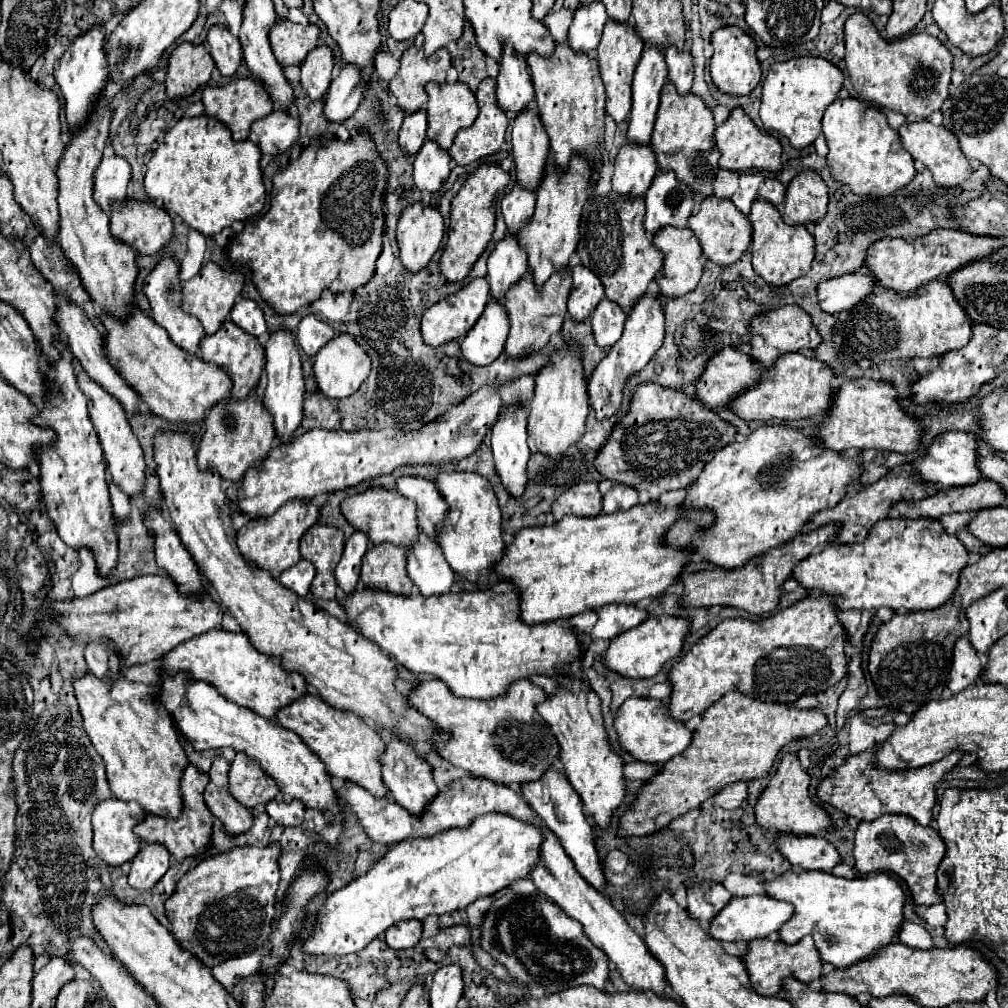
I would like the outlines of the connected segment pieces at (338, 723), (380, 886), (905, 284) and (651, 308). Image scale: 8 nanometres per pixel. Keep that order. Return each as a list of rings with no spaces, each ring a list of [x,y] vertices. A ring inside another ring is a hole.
[[[306,693],[294,703],[282,707],[276,719],[284,729],[294,731],[310,747],[310,751],[322,759],[328,775],[338,779],[348,779],[364,787],[366,791],[374,793],[374,797],[388,797],[388,789],[384,787],[382,767],[380,767],[382,765],[380,755],[384,753],[386,743],[380,737],[380,733],[374,731],[370,725],[366,725],[362,719],[358,719],[352,713],[342,713],[332,709],[328,703],[324,703],[320,697],[312,693]]]
[[[486,813],[482,817],[474,817],[466,829],[448,829],[446,833],[438,833],[438,837],[400,841],[398,845],[390,847],[366,875],[352,879],[346,887],[334,891],[326,899],[314,933],[304,943],[304,951],[312,955],[356,953],[388,927],[404,919],[422,921],[428,915],[444,915],[456,909],[466,909],[476,899],[496,895],[498,891],[508,889],[512,883],[530,877],[530,869],[534,869],[534,865],[540,861],[542,841],[544,837],[536,825],[518,821],[516,817],[506,817],[506,813]]]
[[[934,229],[930,235],[920,237],[916,241],[904,241],[904,239],[890,239],[884,237],[876,241],[868,249],[866,265],[874,271],[874,277],[880,285],[888,289],[896,289],[898,293],[910,293],[928,281],[934,279],[946,279],[956,269],[962,269],[962,265],[968,265],[970,261],[978,261],[982,257],[990,257],[996,249],[1002,247],[1002,237],[982,237],[972,235],[962,229]]]
[[[644,295],[628,313],[626,317],[626,325],[624,325],[624,333],[622,337],[614,343],[614,347],[606,353],[606,357],[598,363],[598,367],[594,369],[594,373],[588,379],[588,397],[590,397],[590,409],[596,413],[598,421],[604,421],[612,415],[616,415],[622,407],[622,399],[624,399],[624,385],[628,383],[628,379],[642,371],[644,365],[654,357],[654,353],[658,351],[658,347],[662,345],[664,339],[664,315],[662,315],[662,305],[658,301],[658,297],[652,295]]]

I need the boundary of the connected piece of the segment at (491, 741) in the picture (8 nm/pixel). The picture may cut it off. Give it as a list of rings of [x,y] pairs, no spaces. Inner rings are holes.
[[[528,679],[516,681],[506,695],[486,701],[454,697],[442,681],[420,681],[418,689],[408,695],[410,705],[430,717],[440,729],[452,733],[450,743],[440,749],[442,759],[470,771],[474,777],[486,777],[502,785],[538,781],[560,755],[556,737],[536,709],[546,699],[548,693]]]

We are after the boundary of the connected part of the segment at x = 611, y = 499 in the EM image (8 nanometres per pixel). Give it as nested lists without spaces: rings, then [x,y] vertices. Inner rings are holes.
[[[616,483],[606,495],[604,495],[604,513],[614,513],[618,509],[630,509],[638,505],[638,493],[634,487]]]

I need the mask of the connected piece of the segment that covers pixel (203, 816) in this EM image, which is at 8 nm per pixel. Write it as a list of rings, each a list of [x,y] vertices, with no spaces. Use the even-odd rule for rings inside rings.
[[[186,765],[186,769],[182,771],[180,777],[180,793],[182,793],[182,813],[180,817],[158,817],[152,813],[146,813],[144,821],[138,823],[134,827],[134,833],[140,839],[146,839],[148,843],[162,843],[178,861],[182,861],[184,857],[192,857],[192,855],[200,855],[202,849],[206,849],[206,845],[210,843],[210,833],[212,833],[212,815],[202,799],[204,787],[208,785],[208,775],[194,769],[194,765]]]

